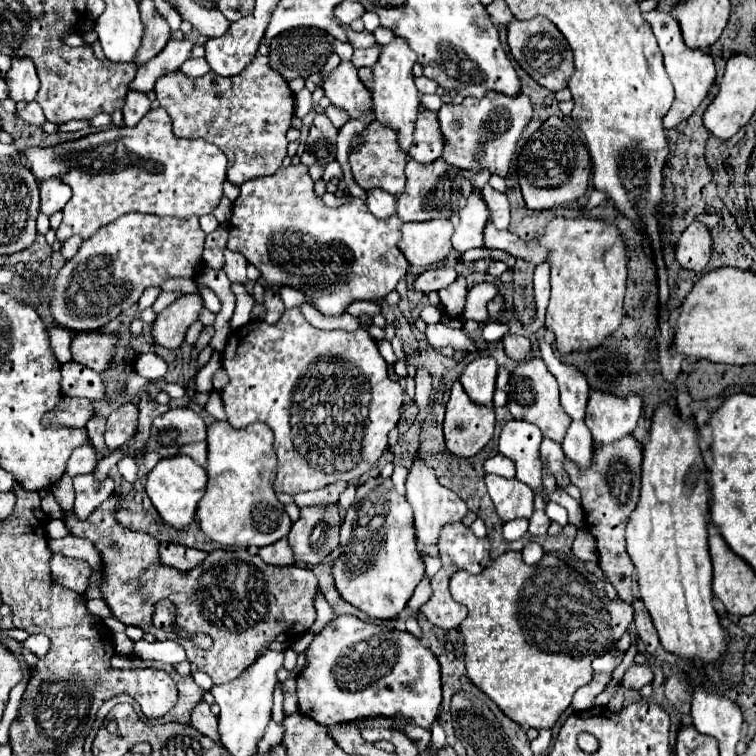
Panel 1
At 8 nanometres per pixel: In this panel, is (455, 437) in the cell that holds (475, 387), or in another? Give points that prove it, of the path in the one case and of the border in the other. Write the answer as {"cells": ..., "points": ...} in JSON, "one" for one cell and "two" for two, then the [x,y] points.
{"cells":"two","points":[[459,380],[468,397],[476,405],[493,407]]}

